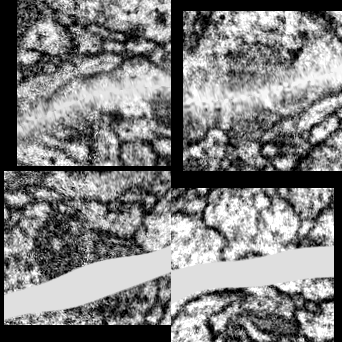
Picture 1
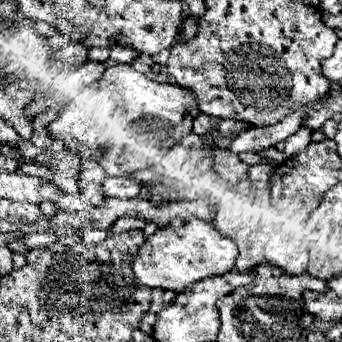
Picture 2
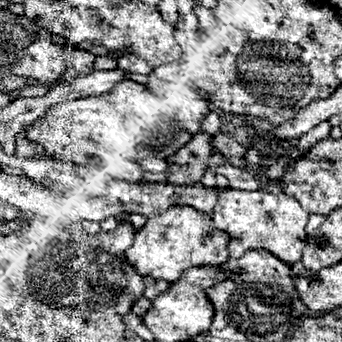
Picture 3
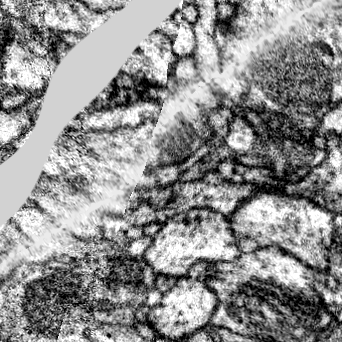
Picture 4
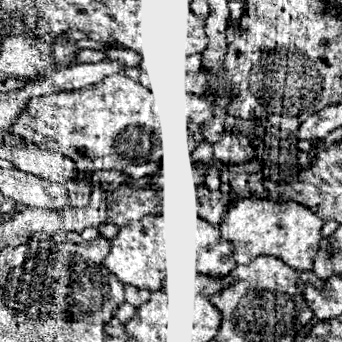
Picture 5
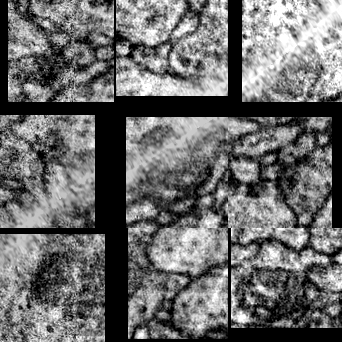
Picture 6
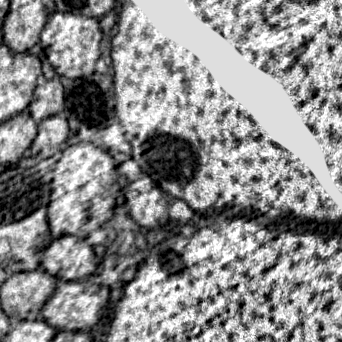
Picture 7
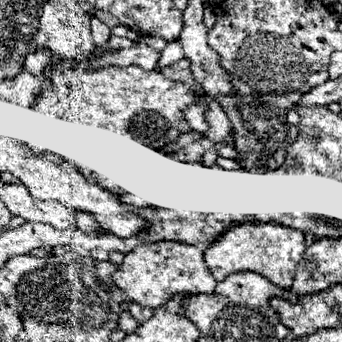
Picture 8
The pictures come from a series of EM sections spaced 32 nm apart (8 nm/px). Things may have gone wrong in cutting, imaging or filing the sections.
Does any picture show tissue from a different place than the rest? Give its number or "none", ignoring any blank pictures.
7

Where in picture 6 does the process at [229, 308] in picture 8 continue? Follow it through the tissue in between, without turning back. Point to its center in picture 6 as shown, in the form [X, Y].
[272, 291]

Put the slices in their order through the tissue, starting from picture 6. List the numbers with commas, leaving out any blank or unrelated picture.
6, 2, 1, 3, 5, 4, 8

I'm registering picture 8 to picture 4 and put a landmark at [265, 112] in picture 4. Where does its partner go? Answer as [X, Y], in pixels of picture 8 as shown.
[242, 101]

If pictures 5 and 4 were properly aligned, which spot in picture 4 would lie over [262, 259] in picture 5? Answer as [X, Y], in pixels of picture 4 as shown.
[272, 251]

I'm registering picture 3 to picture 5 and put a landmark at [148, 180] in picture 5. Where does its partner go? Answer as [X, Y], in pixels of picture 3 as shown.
[172, 173]

